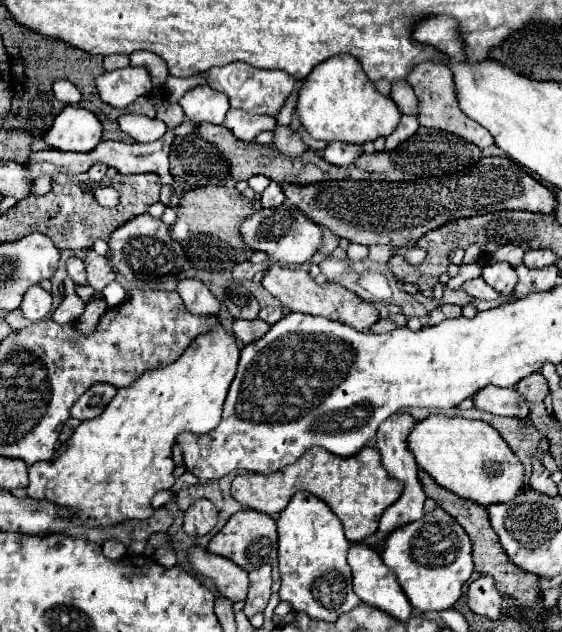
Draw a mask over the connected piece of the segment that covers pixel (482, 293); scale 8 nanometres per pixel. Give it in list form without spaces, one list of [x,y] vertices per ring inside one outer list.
[[[482,277],[466,281],[464,287],[468,287],[470,295],[476,297],[476,299],[486,299],[486,301],[496,301],[496,299],[502,299],[502,301],[514,301],[514,297],[500,297],[492,287],[488,287],[488,285],[484,283]]]

